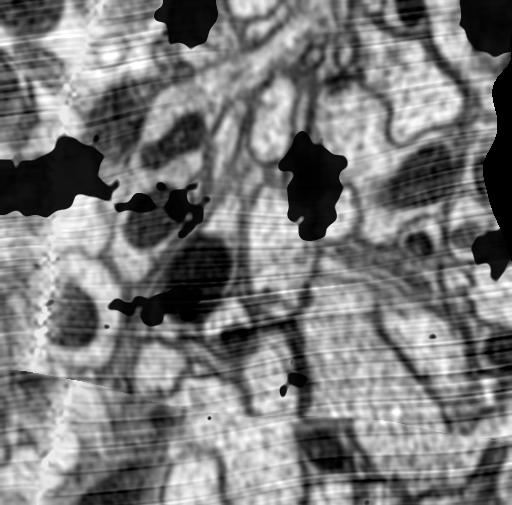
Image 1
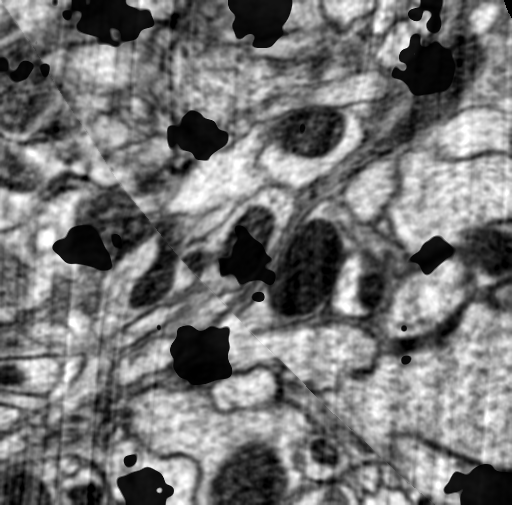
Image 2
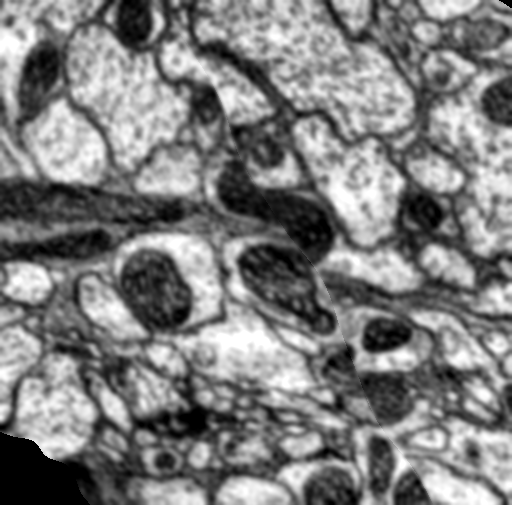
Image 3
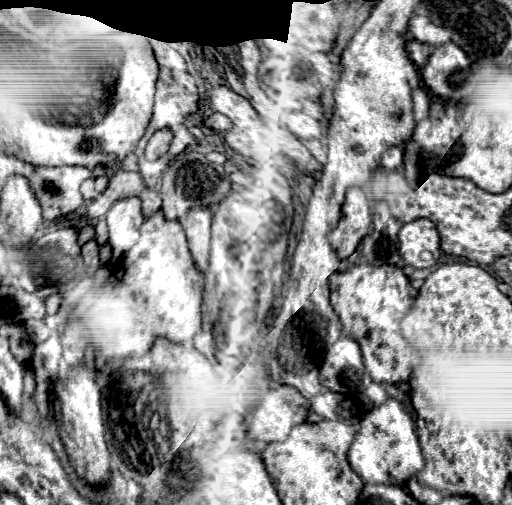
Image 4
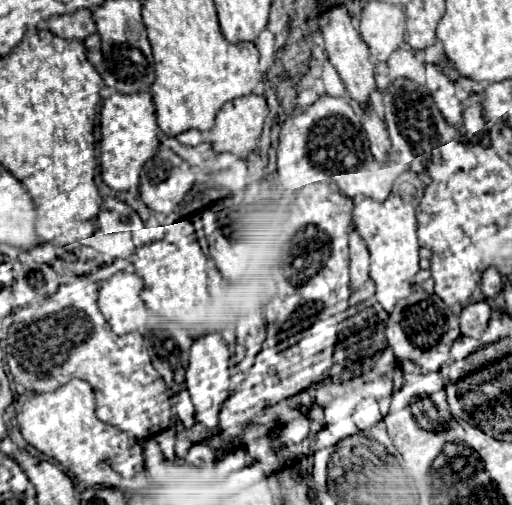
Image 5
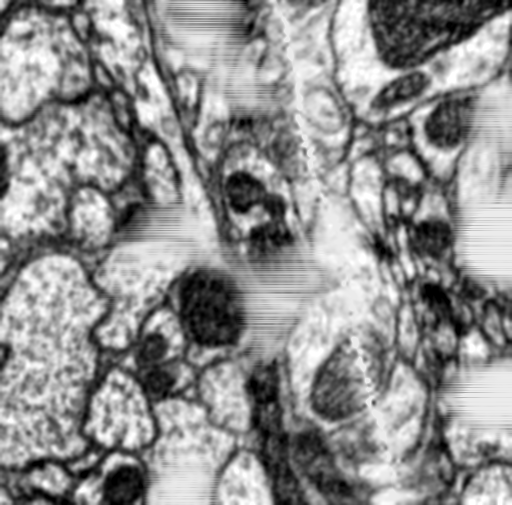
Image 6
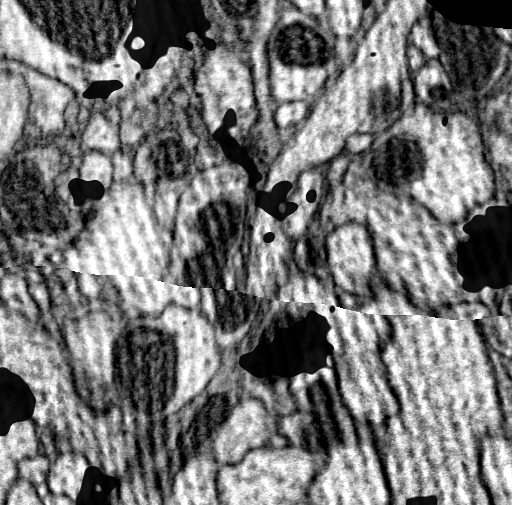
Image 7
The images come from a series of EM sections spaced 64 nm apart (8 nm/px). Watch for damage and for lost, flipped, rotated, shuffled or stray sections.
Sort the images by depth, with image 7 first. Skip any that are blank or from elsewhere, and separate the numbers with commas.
7, 4, 6, 3, 2, 1, 5

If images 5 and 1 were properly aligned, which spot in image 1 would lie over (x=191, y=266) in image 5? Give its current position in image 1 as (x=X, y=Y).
(x=263, y=233)

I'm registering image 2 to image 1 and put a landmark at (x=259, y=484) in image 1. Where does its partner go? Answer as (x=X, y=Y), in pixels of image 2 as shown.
(x=499, y=178)

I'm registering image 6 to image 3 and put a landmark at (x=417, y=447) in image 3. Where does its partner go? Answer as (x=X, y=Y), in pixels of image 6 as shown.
(x=332, y=107)

